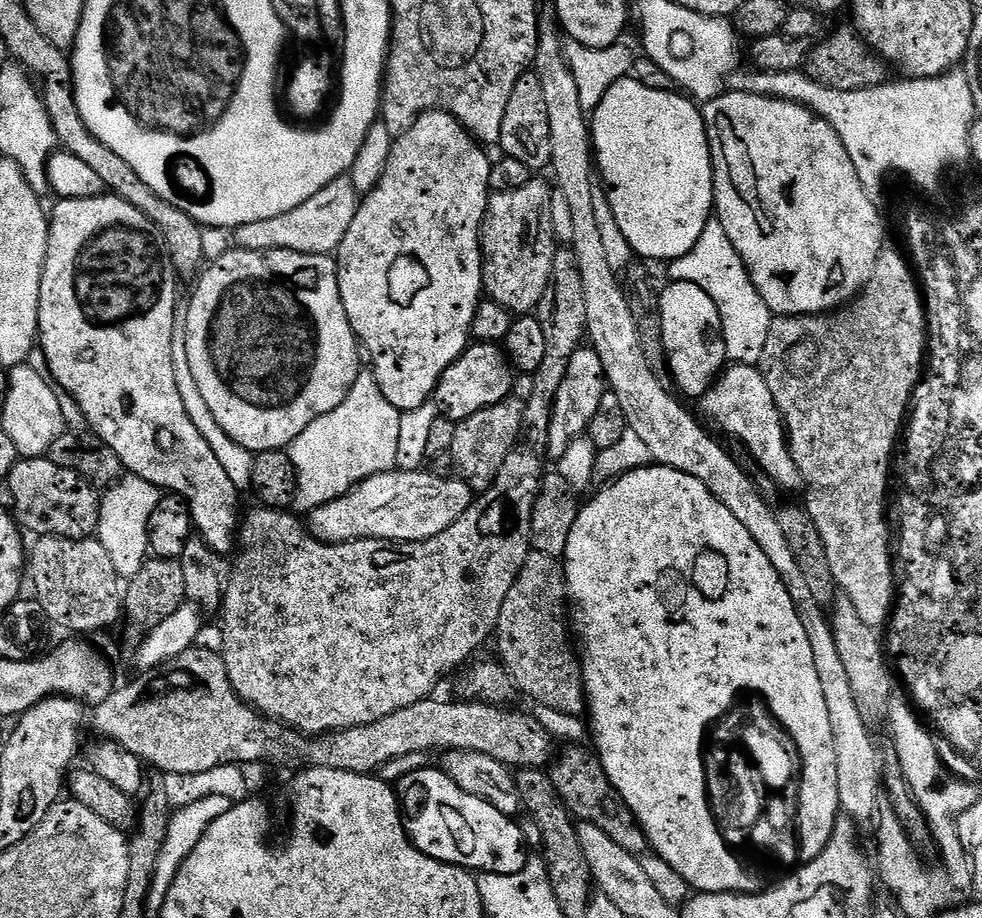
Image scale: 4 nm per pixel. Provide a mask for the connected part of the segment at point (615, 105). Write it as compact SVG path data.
M625 78L622 80L618 80L614 82L612 86L610 86L610 90L608 90L605 94L605 97L602 98L600 104L590 116L590 127L592 130L592 147L594 149L594 164L598 169L598 176L600 176L604 181L602 181L603 187L606 189L608 193L608 201L610 202L610 206L614 210L614 218L618 218L618 226L622 226L622 234L626 234L626 242L630 242L630 246L632 247L633 253L637 257L640 256L644 260L664 260L663 262L671 262L673 260L677 260L678 258L682 258L685 256L687 252L691 248L693 248L698 242L698 238L702 238L702 234L706 230L706 226L708 225L709 220L713 219L714 216L714 205L716 202L716 172L712 169L712 142L710 139L710 129L706 127L704 124L704 114L703 111L687 95L681 94L679 91L676 92L667 92L664 88L651 88L648 84L643 84L640 80L632 80L633 78Z

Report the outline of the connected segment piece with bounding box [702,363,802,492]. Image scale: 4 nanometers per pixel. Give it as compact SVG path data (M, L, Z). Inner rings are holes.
M737 363L725 367L716 383L702 397L702 404L704 404L705 414L710 419L717 420L720 423L722 431L729 432L732 436L737 436L748 447L749 454L760 463L761 473L771 479L777 489L781 490L781 488L785 488L786 491L792 492L796 487L798 489L801 487L802 479L800 470L796 465L796 459L792 456L792 450L788 445L786 421L780 415L780 408L776 405L774 394L770 392L770 386L766 382L764 373L760 371L759 367Z

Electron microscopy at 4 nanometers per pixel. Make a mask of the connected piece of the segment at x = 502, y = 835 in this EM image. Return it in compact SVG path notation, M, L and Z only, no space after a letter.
M439 769L428 770L424 776L423 784L420 775L412 774L402 777L396 785L404 831L415 851L426 854L431 860L491 875L512 876L528 864L530 847L519 823L484 800L466 795Z

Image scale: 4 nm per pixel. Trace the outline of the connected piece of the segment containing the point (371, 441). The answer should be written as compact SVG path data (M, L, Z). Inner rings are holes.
M364 370L357 376L346 398L334 409L322 414L287 449L296 468L296 504L308 504L309 509L322 506L331 500L337 500L346 494L355 484L360 484L374 474L390 472L396 468L398 458L398 426L400 425L401 411L395 408L382 394L376 381L375 371Z

